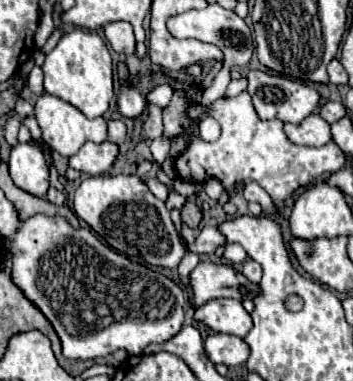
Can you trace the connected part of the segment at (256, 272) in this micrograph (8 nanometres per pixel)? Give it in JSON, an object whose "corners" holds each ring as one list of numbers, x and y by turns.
{"corners":[[247,260,245,262,245,266,243,266,243,276,249,280,249,282,253,282,253,284,257,284,259,280,261,280,261,266,257,266,257,262,253,262,253,260]]}

